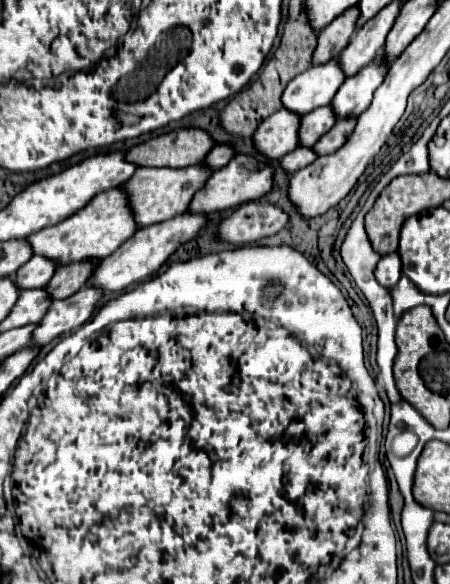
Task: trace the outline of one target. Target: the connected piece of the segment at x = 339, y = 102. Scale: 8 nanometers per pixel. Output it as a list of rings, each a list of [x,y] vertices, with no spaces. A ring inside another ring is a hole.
[[[381,56],[369,64],[369,68],[361,70],[357,76],[347,78],[331,100],[331,110],[337,120],[343,118],[359,118],[371,104],[375,88],[383,82],[387,74],[385,64],[381,64]]]

